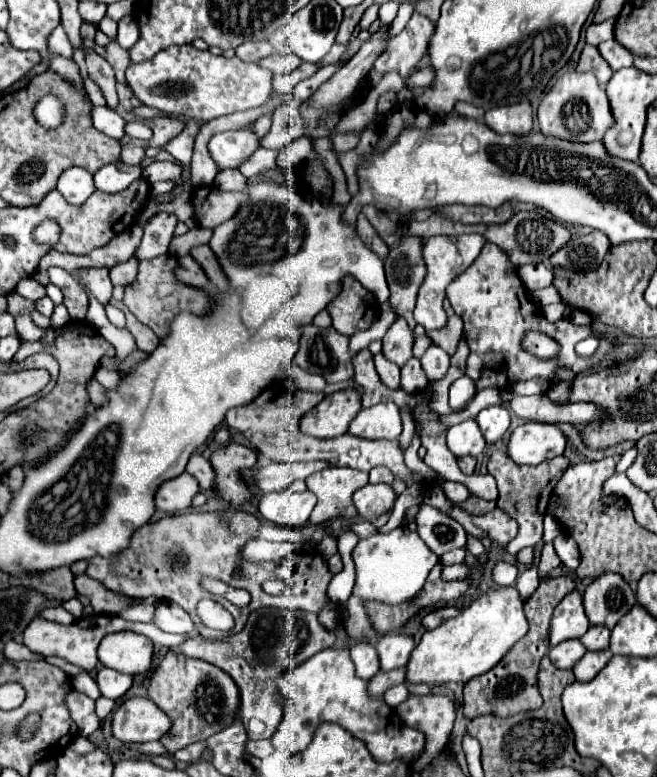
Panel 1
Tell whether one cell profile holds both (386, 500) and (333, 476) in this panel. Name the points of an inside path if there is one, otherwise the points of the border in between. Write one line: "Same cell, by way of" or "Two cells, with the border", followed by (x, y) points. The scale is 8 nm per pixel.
Two cells, with the border (358, 519), (358, 512), (356, 511), (356, 507), (354, 507), (352, 497), (354, 496), (354, 493), (358, 491), (358, 489), (365, 487), (369, 483)

